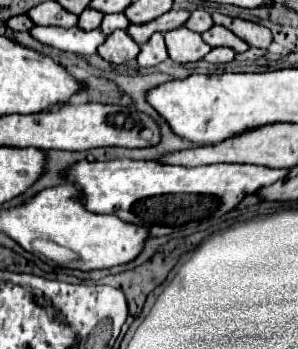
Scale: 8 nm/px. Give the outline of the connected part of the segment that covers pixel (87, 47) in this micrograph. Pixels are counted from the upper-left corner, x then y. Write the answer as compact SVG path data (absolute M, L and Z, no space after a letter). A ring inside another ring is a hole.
M33 26L29 34L41 44L53 46L61 52L75 52L83 56L91 56L105 42L105 36L99 30L85 32L81 28L55 28L55 26Z

